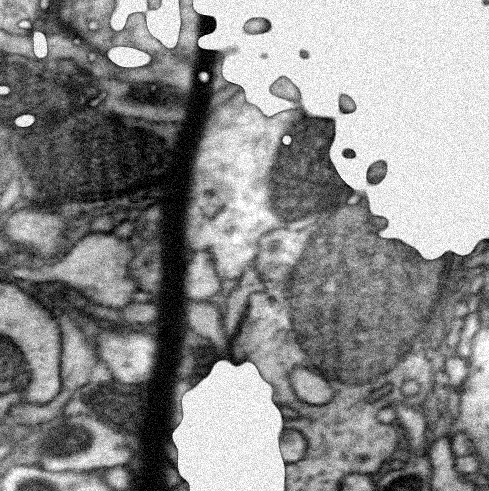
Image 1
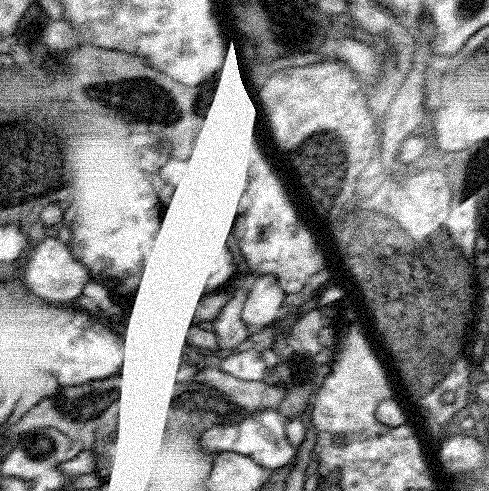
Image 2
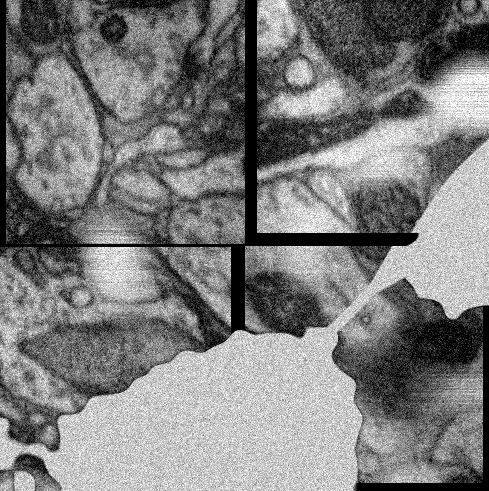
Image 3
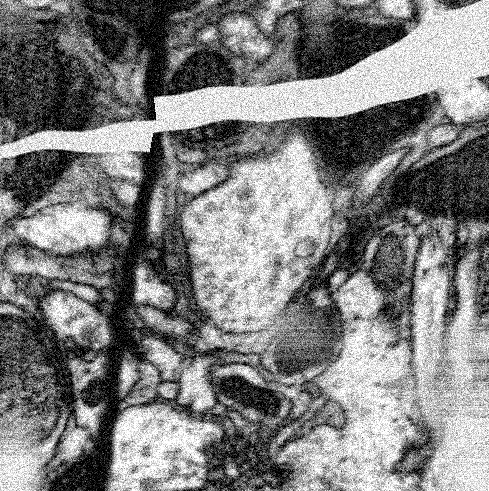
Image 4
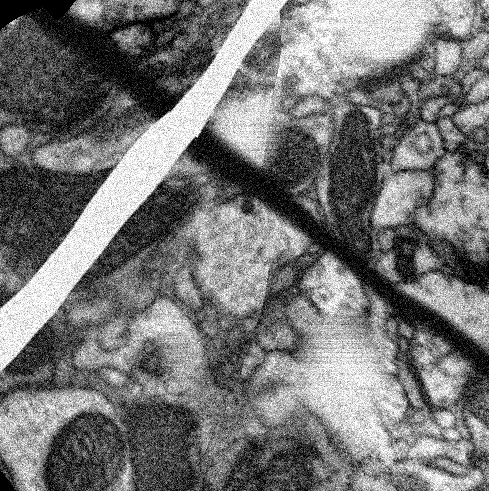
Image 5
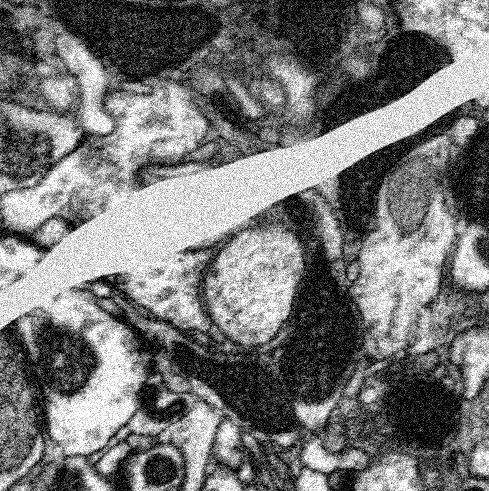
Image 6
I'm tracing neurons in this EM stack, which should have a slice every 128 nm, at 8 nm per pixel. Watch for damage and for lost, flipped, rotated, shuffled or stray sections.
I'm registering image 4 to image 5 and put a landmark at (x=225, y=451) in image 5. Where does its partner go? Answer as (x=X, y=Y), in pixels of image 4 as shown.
(x=84, y=47)

